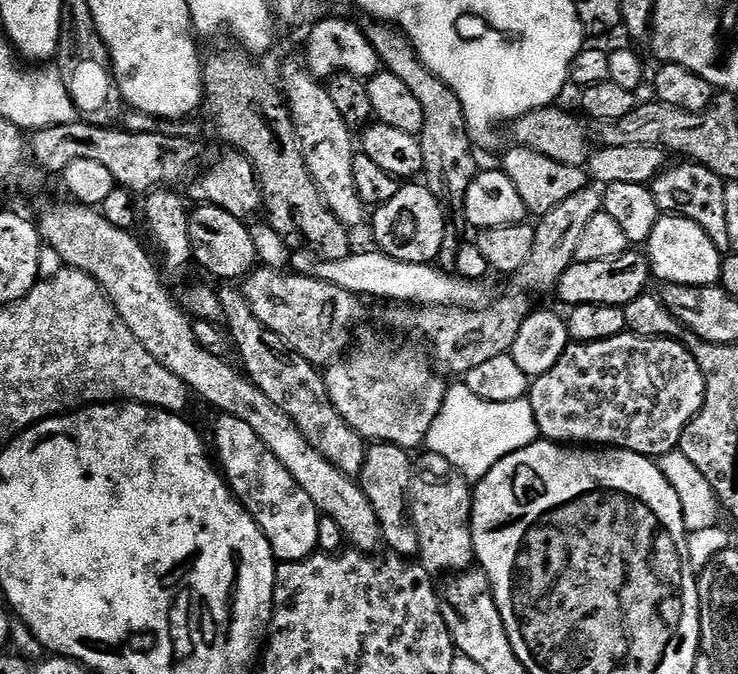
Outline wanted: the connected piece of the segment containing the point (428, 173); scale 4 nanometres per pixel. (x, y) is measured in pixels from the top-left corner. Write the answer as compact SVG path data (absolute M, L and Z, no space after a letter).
M368 18L363 21L362 27L370 46L374 46L374 50L379 54L381 65L405 86L410 86L414 98L418 98L419 104L422 105L424 125L419 138L424 167L423 183L432 191L434 198L442 201L451 215L453 212L457 218L463 217L466 190L470 190L470 182L474 182L478 165L476 165L475 152L477 149L468 134L462 102L458 102L454 90L450 90L450 86L446 86L442 78L438 78L425 66L422 58L409 42L407 34L400 31L396 25Z

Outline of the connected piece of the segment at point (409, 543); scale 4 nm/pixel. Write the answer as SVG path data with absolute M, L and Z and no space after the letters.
M373 443L367 452L366 462L358 477L360 488L367 496L367 500L378 515L381 537L385 547L393 555L398 555L404 559L413 559L419 555L419 540L417 529L412 520L412 511L410 508L410 490L414 473L414 462L410 460L409 451L405 448L396 447L393 444Z

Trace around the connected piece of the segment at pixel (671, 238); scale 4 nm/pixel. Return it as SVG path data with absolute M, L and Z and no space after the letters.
M661 215L646 245L648 264L657 281L678 286L710 288L719 281L722 253L706 238L706 230L681 216Z

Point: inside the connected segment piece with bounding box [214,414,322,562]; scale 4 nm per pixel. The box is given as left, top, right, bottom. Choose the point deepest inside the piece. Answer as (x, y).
(286, 515)

